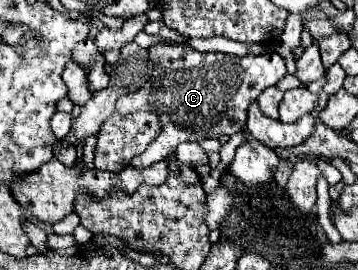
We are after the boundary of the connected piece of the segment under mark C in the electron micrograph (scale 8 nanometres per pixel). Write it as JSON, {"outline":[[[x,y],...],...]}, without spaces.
{"outline":[[[154,46],[150,48],[150,60],[154,64],[154,72],[150,80],[136,92],[122,96],[116,102],[116,110],[122,114],[130,114],[136,110],[150,110],[162,118],[162,134],[154,138],[154,142],[148,146],[146,154],[140,154],[130,162],[130,168],[146,168],[154,162],[160,162],[166,158],[166,154],[172,154],[178,144],[182,142],[200,142],[204,138],[218,138],[218,136],[232,136],[240,132],[246,126],[246,110],[256,96],[276,86],[286,76],[286,62],[280,54],[260,54],[260,56],[228,56],[220,52],[196,52],[186,50],[182,46]]]}

